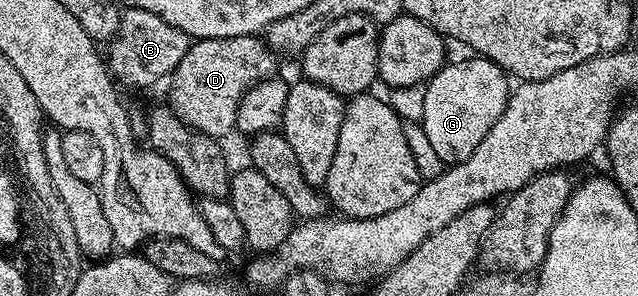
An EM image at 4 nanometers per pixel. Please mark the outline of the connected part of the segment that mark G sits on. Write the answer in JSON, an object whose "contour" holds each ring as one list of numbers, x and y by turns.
{"contour":[[483,57,468,58,472,59,464,59,461,63,449,62,441,67,431,79,427,80,424,87,422,126,426,137,430,140,430,146,434,148,434,153,438,153,438,157,442,157,442,161,446,165,466,161,466,157,470,157,470,153,474,153,474,149,478,149,478,145,482,145,482,137,486,137,486,133,490,133,494,121,498,121,498,117,502,117,508,104,510,79,505,71,496,63,491,63,490,60]]}

